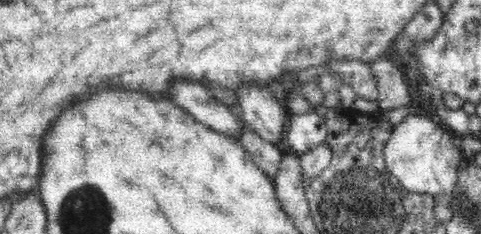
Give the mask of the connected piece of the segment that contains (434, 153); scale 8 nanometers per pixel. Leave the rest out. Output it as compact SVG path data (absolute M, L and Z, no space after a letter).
M409 114L400 124L394 125L384 147L384 162L386 163L386 169L400 181L400 184L408 192L429 193L433 197L434 195L440 195L440 197L448 199L453 196L452 201L461 202L458 201L458 193L456 193L458 169L463 165L460 147L461 135L453 132L447 133L432 120L432 117Z

